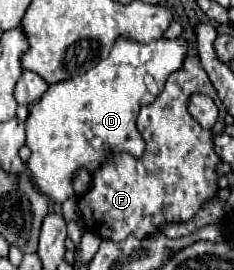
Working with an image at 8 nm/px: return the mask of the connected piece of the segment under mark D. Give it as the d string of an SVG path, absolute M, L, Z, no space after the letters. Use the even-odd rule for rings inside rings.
M119 38L109 58L101 60L95 68L81 76L51 84L41 100L33 104L29 118L25 120L27 146L31 150L27 168L37 190L51 202L63 204L69 196L73 196L73 180L77 170L85 168L93 174L105 164L107 152L127 152L141 158L145 140L135 126L137 114L141 106L151 104L157 98L167 76L181 68L185 54L187 46L183 38L159 38L149 44ZM145 74L153 76L153 90L147 86Z

